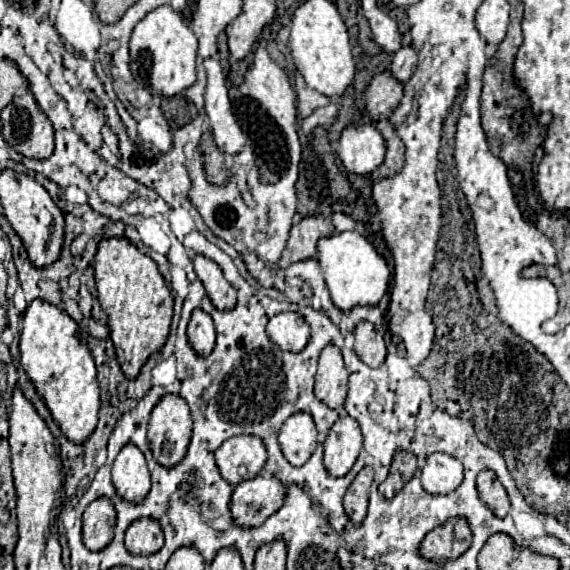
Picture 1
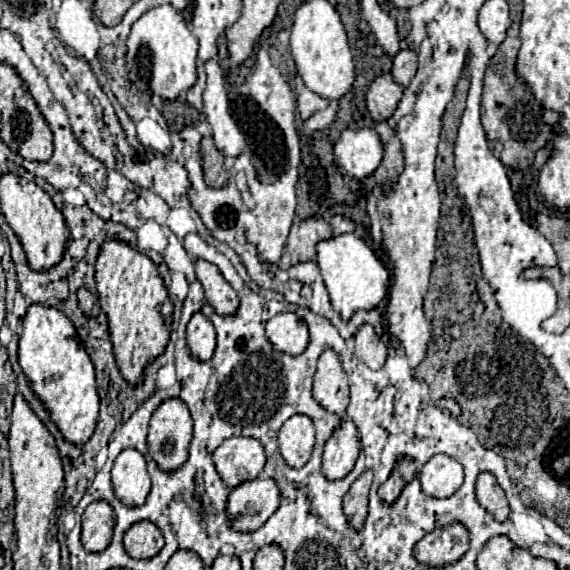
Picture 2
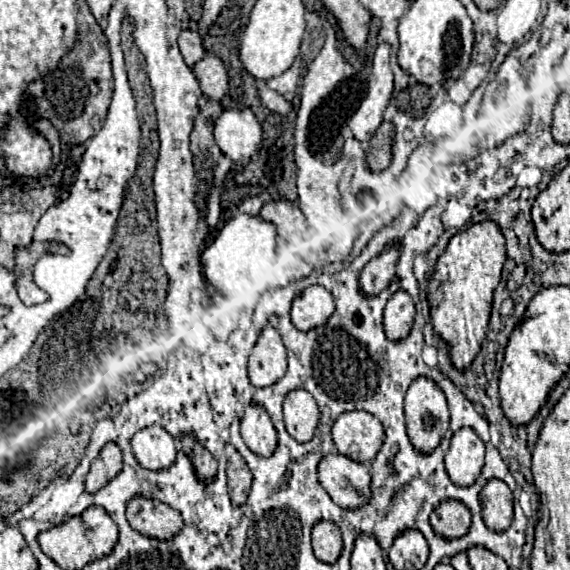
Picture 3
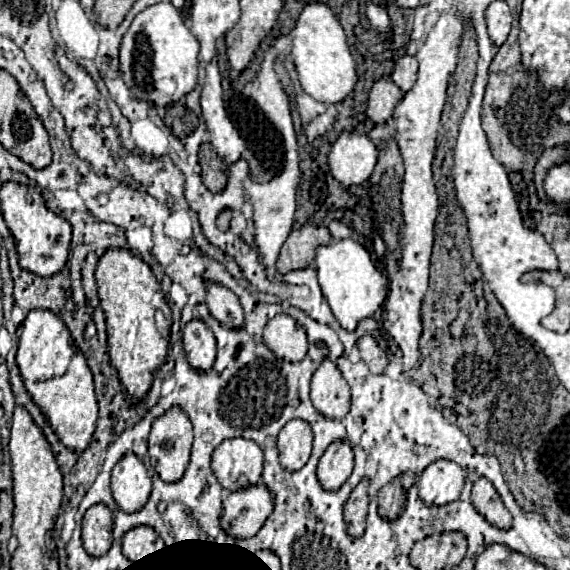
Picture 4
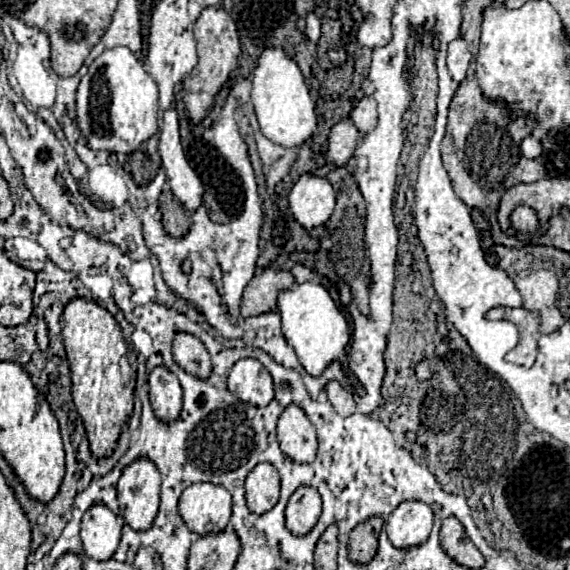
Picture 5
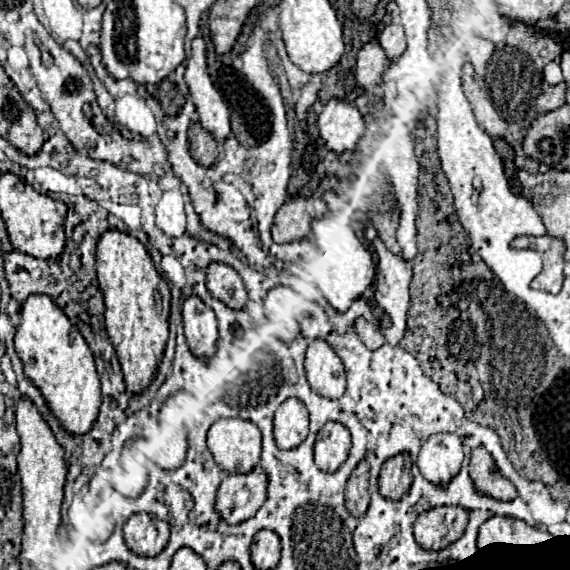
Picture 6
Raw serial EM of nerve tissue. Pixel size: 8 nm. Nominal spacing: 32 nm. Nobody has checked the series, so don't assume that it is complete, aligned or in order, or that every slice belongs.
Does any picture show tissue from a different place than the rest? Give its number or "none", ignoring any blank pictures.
none

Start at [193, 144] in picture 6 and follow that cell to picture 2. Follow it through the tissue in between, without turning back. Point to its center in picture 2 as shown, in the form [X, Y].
[214, 175]

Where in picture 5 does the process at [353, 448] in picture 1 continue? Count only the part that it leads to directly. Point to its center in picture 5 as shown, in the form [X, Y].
[302, 511]

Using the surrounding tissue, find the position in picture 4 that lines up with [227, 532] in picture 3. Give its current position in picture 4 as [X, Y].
[366, 561]

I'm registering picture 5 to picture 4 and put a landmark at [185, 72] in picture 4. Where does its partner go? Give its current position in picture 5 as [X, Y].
[144, 117]

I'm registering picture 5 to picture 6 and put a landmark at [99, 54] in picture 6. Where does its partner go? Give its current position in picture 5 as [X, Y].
[71, 125]

